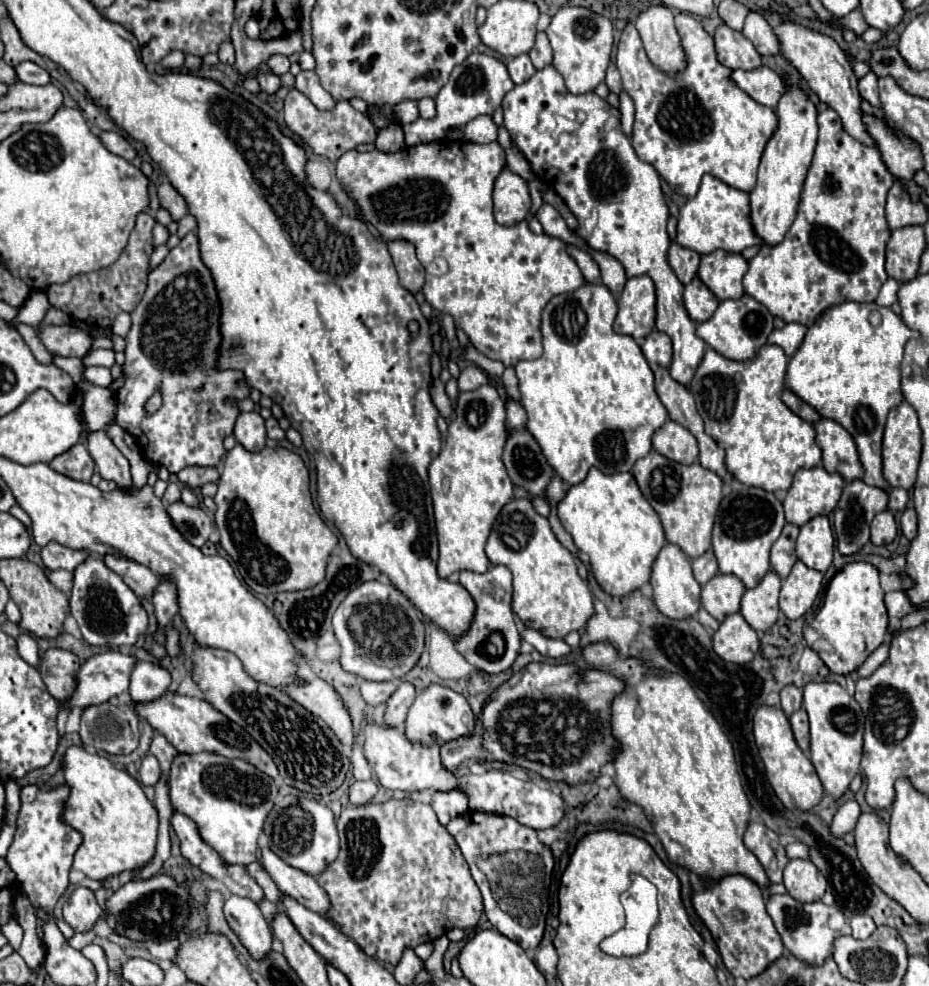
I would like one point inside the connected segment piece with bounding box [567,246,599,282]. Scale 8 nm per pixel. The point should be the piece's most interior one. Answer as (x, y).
(588, 266)

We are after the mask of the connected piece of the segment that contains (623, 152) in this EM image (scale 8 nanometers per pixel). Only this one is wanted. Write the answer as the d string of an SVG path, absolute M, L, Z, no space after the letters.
M547 66L535 72L531 80L515 86L511 92L505 94L503 114L505 114L503 124L509 130L513 144L531 164L533 174L539 180L545 180L565 200L565 204L577 218L579 222L577 234L585 238L585 242L593 250L601 250L615 256L625 266L627 278L641 276L641 274L651 276L656 292L655 327L673 340L673 362L669 366L671 378L683 384L685 388L689 388L693 374L705 354L705 342L697 338L695 322L689 320L689 314L683 306L683 284L677 280L675 272L671 270L667 262L667 250L669 250L671 238L667 234L669 210L661 192L661 178L651 164L641 162L637 158L629 138L621 132L619 110L611 108L595 92L579 94L579 96L571 94L565 88L561 74L553 66Z

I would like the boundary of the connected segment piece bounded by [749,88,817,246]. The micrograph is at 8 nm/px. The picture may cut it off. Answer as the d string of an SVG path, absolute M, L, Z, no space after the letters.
M789 88L787 94L781 96L775 112L779 118L779 126L773 138L767 142L759 164L757 186L749 194L753 230L767 246L777 246L777 242L785 238L789 226L793 224L799 194L817 142L817 110L799 88Z

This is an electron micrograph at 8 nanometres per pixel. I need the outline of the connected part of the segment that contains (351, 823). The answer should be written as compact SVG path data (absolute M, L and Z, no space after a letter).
M405 796L381 804L347 806L337 820L337 832L341 838L339 856L317 878L331 900L325 918L339 926L343 934L353 938L387 970L399 964L405 948L433 942L451 928L477 926L483 912L481 892L469 874L469 866L465 866L465 858L461 858L461 850L457 850L457 842L453 842L447 828L437 822L433 808L425 800Z

